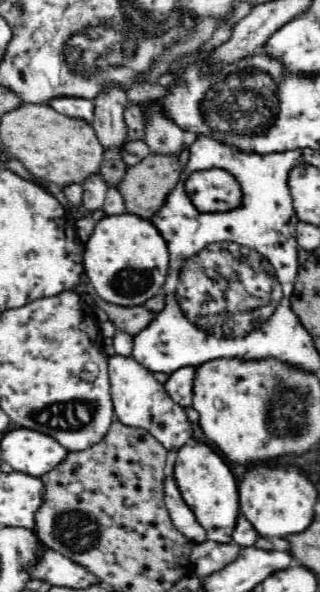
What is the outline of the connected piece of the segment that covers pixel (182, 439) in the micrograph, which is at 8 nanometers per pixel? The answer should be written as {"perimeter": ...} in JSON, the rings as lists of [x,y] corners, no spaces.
{"perimeter":[[[132,356],[107,357],[110,380],[110,393],[115,418],[123,424],[149,431],[168,451],[178,451],[183,445],[192,442],[193,423],[185,413],[185,407],[177,404],[159,383],[153,371],[144,367]]]}

